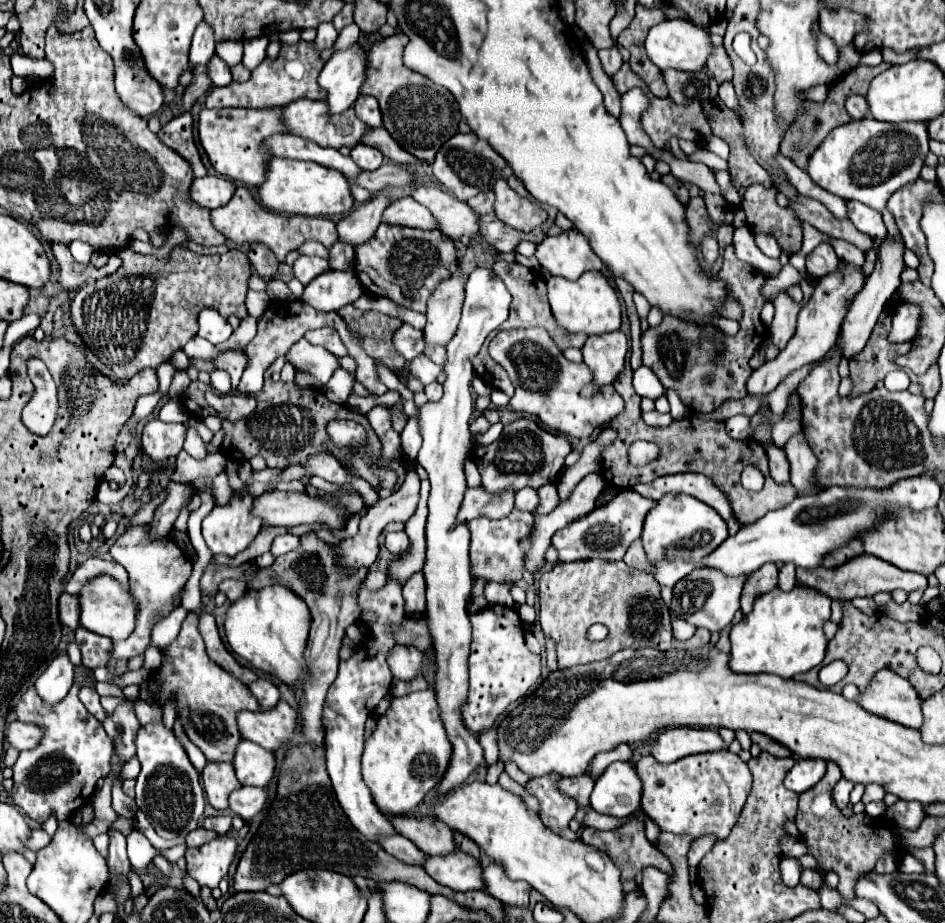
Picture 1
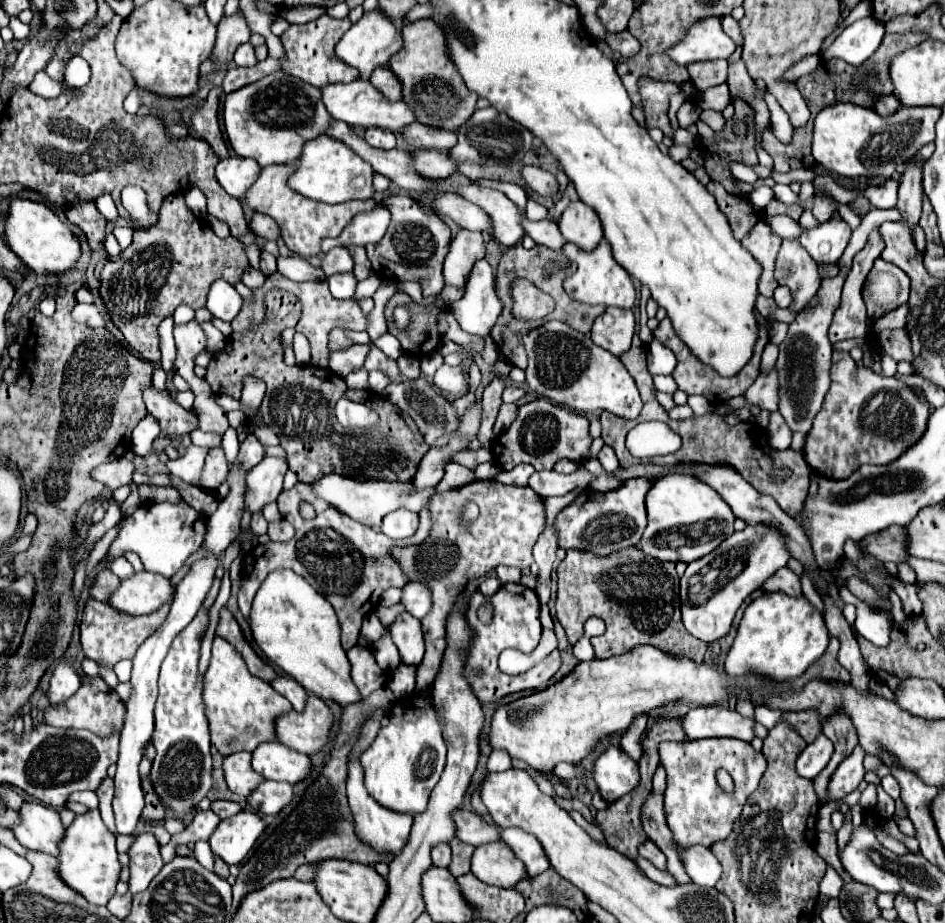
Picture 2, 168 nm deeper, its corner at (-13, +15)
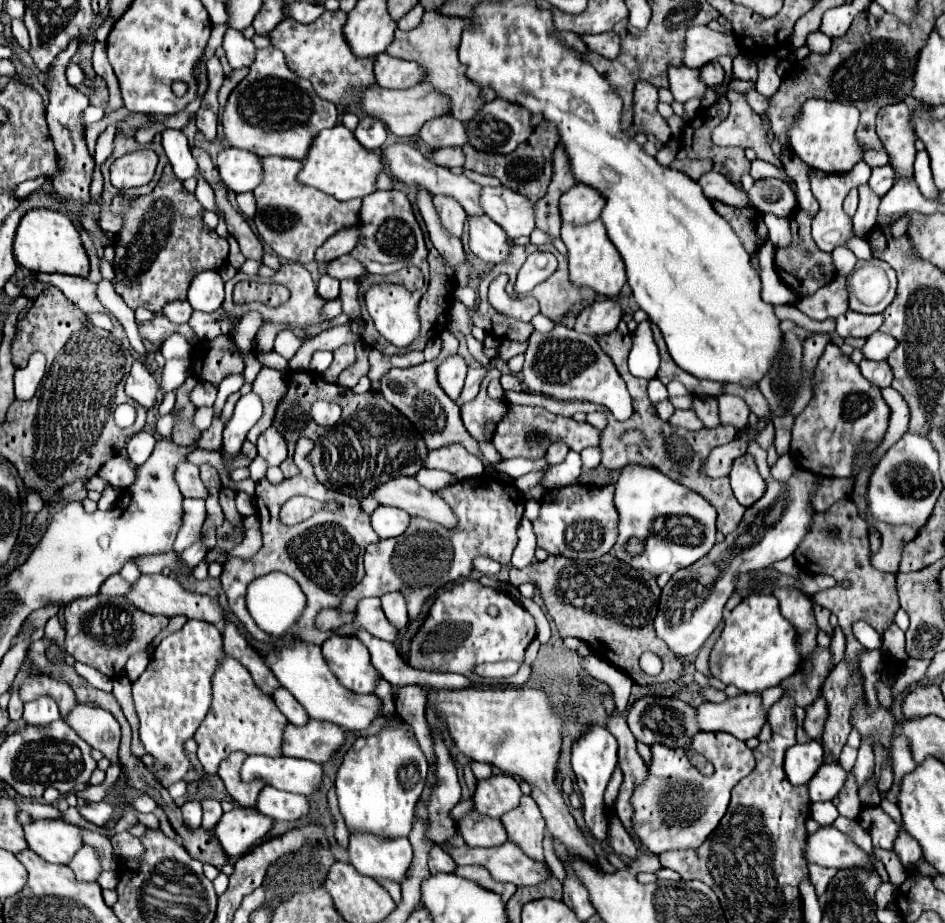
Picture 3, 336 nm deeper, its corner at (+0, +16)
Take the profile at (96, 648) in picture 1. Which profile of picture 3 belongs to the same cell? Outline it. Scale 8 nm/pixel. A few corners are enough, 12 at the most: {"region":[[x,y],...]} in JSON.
{"region":[[124,596],[66,606],[66,652],[108,678],[168,626]]}

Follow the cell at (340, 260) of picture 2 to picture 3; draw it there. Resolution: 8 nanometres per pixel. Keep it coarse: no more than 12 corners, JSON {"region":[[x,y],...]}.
{"region":[[340,256],[326,266],[338,280],[360,278],[366,272],[352,256]]}

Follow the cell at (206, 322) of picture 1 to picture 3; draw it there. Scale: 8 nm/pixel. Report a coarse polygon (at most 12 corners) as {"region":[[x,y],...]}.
{"region":[[200,272],[188,290],[194,310],[214,312],[224,300],[218,272]]}

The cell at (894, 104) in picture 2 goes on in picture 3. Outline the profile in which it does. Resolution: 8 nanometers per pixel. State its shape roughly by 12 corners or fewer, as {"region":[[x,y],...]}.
{"region":[[904,102],[884,106],[876,132],[898,180],[912,178],[914,130]]}

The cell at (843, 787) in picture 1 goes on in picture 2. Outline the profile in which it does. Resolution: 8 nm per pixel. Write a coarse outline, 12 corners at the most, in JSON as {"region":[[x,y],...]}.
{"region":[[861,745],[829,781],[827,803],[841,801],[865,777]]}

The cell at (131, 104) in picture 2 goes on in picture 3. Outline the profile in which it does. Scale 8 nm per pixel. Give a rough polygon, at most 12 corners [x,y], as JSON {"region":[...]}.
{"region":[[88,106],[84,110],[84,124],[98,122],[104,116],[102,106]]}

